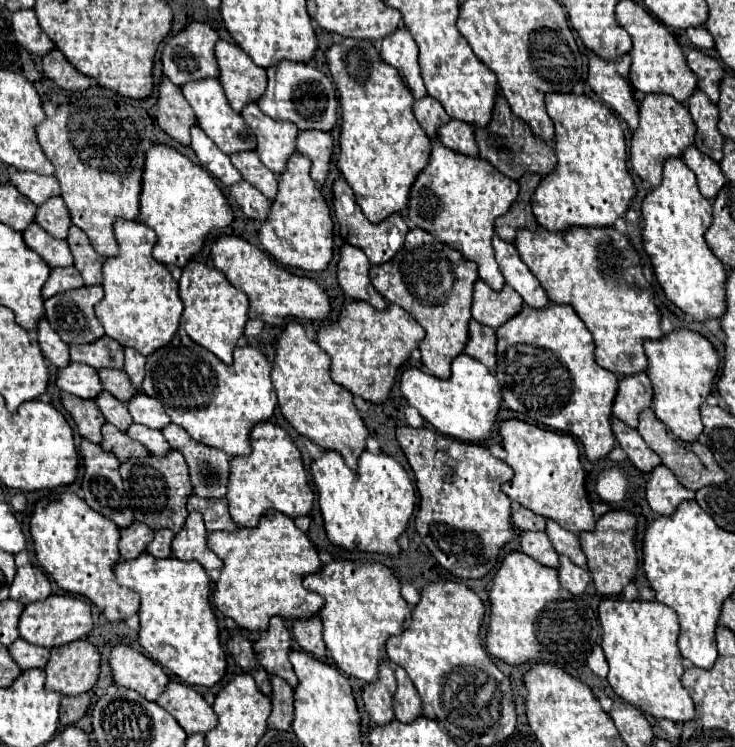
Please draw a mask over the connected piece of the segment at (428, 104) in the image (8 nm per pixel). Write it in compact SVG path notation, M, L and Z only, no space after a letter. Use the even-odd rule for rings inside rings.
M423 96L421 100L415 100L413 112L415 112L415 118L419 120L419 124L423 126L423 130L429 136L433 136L437 132L437 128L449 120L449 116L445 114L445 108L441 106L441 102L437 102L431 96Z

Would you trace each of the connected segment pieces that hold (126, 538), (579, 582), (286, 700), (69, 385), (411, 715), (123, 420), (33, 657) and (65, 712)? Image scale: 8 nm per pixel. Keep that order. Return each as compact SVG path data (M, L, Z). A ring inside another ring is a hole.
M133 522L127 530L121 530L121 538L119 538L121 560L137 558L141 552L145 552L145 546L151 540L153 540L153 530L143 522Z
M559 556L559 568L557 568L557 576L561 586L571 592L571 594L583 594L587 584L591 582L589 570L581 568L577 564L573 564L567 556Z
M271 676L269 680L273 688L271 692L273 710L269 714L267 726L275 730L289 730L291 720L293 720L293 688L283 678Z
M71 362L69 366L59 368L55 382L63 392L69 392L79 398L95 398L103 390L97 370L87 364Z
M399 666L395 668L395 678L397 678L397 690L393 694L395 718L401 722L411 722L417 716L421 716L421 698L403 668Z
M101 392L97 398L95 398L95 404L97 404L97 408L103 412L103 416L105 416L105 420L107 422L111 422L113 426L117 426L119 430L127 430L129 428L129 424L133 422L131 420L131 416L129 416L129 410L127 410L127 406L123 404L123 402L119 402L117 398L113 398L109 392Z
M17 638L9 646L9 654L19 664L21 670L27 670L27 668L43 668L47 664L47 660L49 660L49 650L47 648L33 646L33 644L25 642L23 638Z
M89 694L81 696L65 696L61 698L61 710L59 710L59 722L63 726L75 724L87 710L89 706Z

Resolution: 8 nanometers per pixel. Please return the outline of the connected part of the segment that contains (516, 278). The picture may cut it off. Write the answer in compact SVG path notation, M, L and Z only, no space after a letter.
M497 234L493 236L493 248L495 248L495 260L499 264L501 274L505 276L505 282L515 288L523 302L533 308L543 308L549 304L549 298L545 290L541 288L539 280L533 276L533 272L527 268L527 264L521 260L517 248L505 240L501 240Z

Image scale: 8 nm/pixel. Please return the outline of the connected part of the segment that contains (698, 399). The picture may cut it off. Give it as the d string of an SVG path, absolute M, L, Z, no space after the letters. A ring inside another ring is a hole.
M679 328L665 334L663 338L645 340L643 348L647 354L647 376L653 386L651 408L675 436L685 442L697 440L703 430L699 406L711 392L719 370L719 356L713 344L693 330Z

